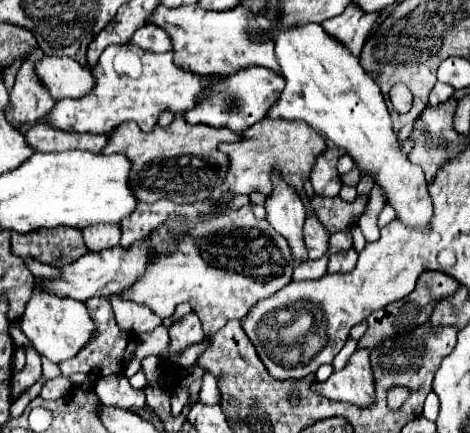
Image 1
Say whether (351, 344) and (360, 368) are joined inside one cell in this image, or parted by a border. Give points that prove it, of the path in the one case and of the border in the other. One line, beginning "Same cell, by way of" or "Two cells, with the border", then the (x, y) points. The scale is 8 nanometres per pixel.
Two cells, with the border (335, 371), (341, 371), (358, 348)

